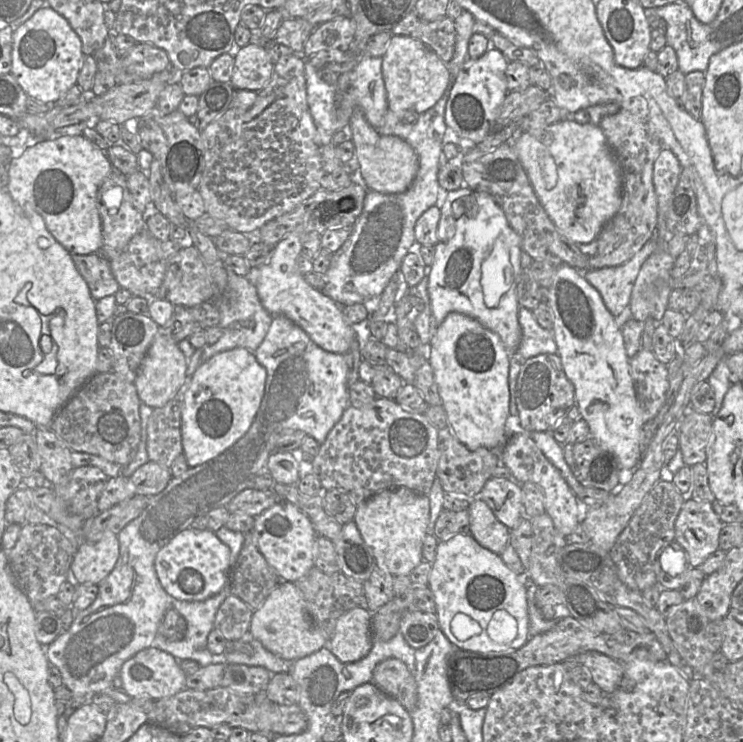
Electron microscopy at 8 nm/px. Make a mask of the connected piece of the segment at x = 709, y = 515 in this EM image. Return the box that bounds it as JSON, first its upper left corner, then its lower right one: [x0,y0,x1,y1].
[675,497,723,568]

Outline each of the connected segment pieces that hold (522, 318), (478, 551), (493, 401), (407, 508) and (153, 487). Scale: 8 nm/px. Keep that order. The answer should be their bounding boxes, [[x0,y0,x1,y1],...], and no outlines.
[[516,306,558,359],[429,534,529,653],[429,312,510,450],[354,487,430,576],[130,460,172,497]]

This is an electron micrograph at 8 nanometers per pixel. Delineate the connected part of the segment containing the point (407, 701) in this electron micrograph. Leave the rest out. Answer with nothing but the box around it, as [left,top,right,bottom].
[372,659,418,713]

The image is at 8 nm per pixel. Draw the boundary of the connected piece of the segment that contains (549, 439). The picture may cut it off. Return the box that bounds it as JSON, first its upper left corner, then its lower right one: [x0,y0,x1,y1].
[530,432,584,499]

